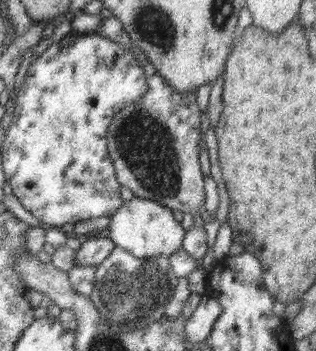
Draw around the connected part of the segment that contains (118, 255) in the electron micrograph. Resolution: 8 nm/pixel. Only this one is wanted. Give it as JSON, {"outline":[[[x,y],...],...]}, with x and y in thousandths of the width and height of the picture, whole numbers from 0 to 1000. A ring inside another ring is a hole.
{"outline":[[[373,701],[304,758],[301,786],[297,829],[282,852],[320,906],[373,949],[456,937],[500,915],[544,858],[566,798],[525,729],[434,735]]]}

